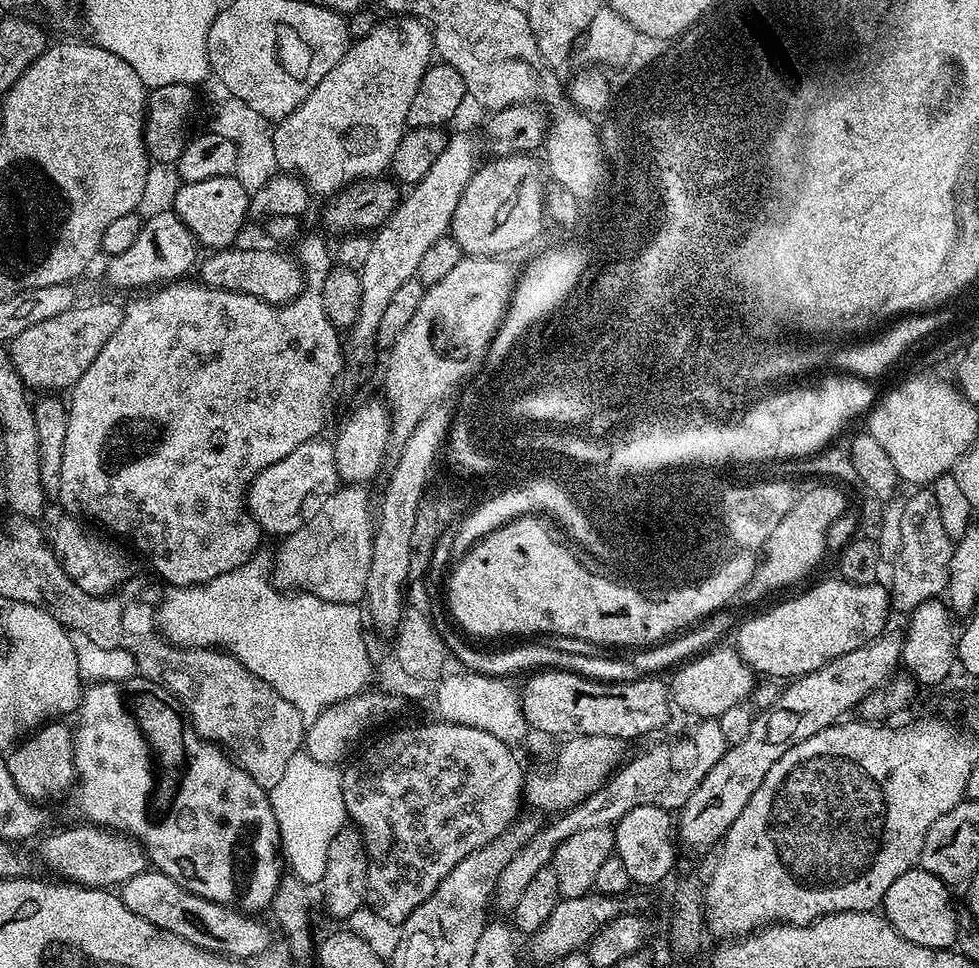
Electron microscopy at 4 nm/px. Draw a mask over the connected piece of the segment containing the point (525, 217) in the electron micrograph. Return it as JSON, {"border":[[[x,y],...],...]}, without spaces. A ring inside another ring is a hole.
{"border":[[[532,154],[497,156],[489,159],[489,164],[481,163],[477,167],[462,192],[450,229],[451,237],[457,240],[464,256],[500,258],[536,236],[540,205],[545,202],[546,191],[546,172],[536,158]]]}

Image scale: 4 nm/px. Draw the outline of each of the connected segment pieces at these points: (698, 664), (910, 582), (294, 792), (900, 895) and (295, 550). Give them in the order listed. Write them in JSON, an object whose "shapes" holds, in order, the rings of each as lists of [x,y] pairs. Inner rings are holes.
{"shapes":[[[[718,646],[706,653],[701,653],[694,659],[685,661],[673,671],[669,691],[673,705],[684,712],[692,714],[697,719],[705,720],[720,718],[729,708],[753,695],[756,688],[755,671],[744,662],[735,647]]],[[[928,502],[921,510],[916,504],[903,505],[902,511],[902,546],[895,561],[896,569],[892,572],[890,583],[891,607],[897,612],[910,614],[925,600],[943,597],[948,591],[950,578],[950,558],[954,541],[947,536],[939,521],[939,510]]],[[[307,754],[290,758],[286,774],[282,774],[278,786],[270,789],[272,809],[280,827],[282,856],[290,867],[291,875],[309,886],[319,885],[326,874],[326,858],[334,834],[345,827],[346,813],[342,802],[342,775],[339,767],[314,762]]],[[[913,866],[902,878],[894,878],[890,890],[886,890],[882,914],[910,942],[931,948],[952,948],[956,943],[958,908],[952,905],[949,885],[919,866]]],[[[350,484],[337,487],[331,496],[319,501],[320,509],[305,519],[304,525],[279,541],[280,549],[274,555],[274,580],[281,589],[308,592],[326,602],[359,605],[365,599],[364,591],[374,554],[376,527],[374,504],[368,501],[367,487]]]]}

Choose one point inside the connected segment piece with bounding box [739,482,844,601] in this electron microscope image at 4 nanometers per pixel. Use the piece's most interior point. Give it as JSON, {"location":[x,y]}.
{"location":[796,545]}

